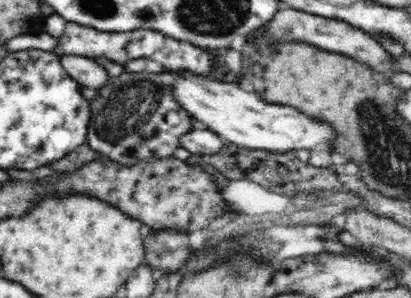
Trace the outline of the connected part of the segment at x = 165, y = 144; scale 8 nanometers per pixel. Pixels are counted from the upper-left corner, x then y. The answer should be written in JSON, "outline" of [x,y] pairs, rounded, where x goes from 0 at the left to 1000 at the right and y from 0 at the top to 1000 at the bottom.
{"outline":[[[302,242],[270,265],[248,299],[231,302],[231,329],[217,339],[221,399],[217,399],[209,480],[221,500],[253,527],[297,547],[304,557],[328,554],[336,540],[363,530],[401,534],[421,523],[421,507],[438,493],[438,453],[470,433],[467,393],[443,366],[421,326],[414,258],[399,245]]]}

